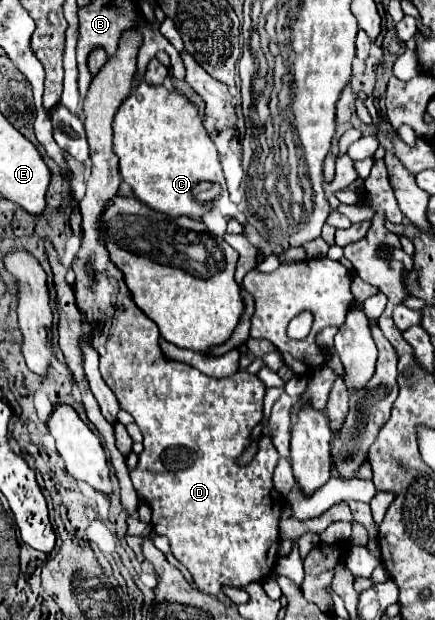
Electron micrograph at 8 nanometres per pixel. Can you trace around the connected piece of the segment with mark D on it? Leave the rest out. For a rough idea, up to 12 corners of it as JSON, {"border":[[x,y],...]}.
{"border":[[139,34],[93,78],[75,298],[143,434],[131,480],[205,594],[277,562],[265,384],[165,360],[95,236]]}

